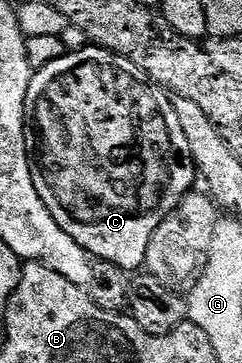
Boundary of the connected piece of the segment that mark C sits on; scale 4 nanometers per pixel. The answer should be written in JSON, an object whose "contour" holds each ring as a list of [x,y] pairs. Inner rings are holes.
{"contour":[[[90,45],[82,47],[79,51],[66,50],[65,55],[51,61],[51,65],[38,67],[34,70],[33,79],[29,82],[27,89],[25,118],[31,121],[32,134],[33,131],[37,134],[37,143],[35,139],[35,170],[33,172],[35,189],[47,205],[51,217],[55,217],[58,225],[84,251],[88,251],[94,260],[114,263],[130,273],[144,268],[147,245],[151,245],[151,237],[155,233],[155,229],[159,229],[159,225],[163,225],[165,218],[181,204],[183,197],[194,190],[196,183],[193,182],[198,182],[199,179],[199,172],[191,153],[191,145],[187,145],[183,125],[179,125],[179,113],[175,113],[170,92],[155,82],[146,71],[139,69],[139,65],[135,65],[135,61],[117,55],[113,51],[108,51],[100,45]]]}

